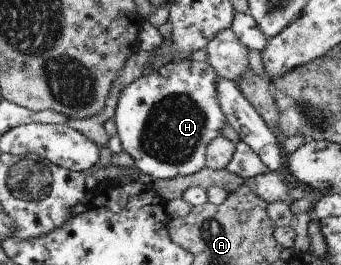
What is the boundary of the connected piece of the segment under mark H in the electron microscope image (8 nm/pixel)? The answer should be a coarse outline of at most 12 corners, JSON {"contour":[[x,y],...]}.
{"contour":[[206,61],[124,87],[113,120],[140,174],[205,166],[227,123]]}

